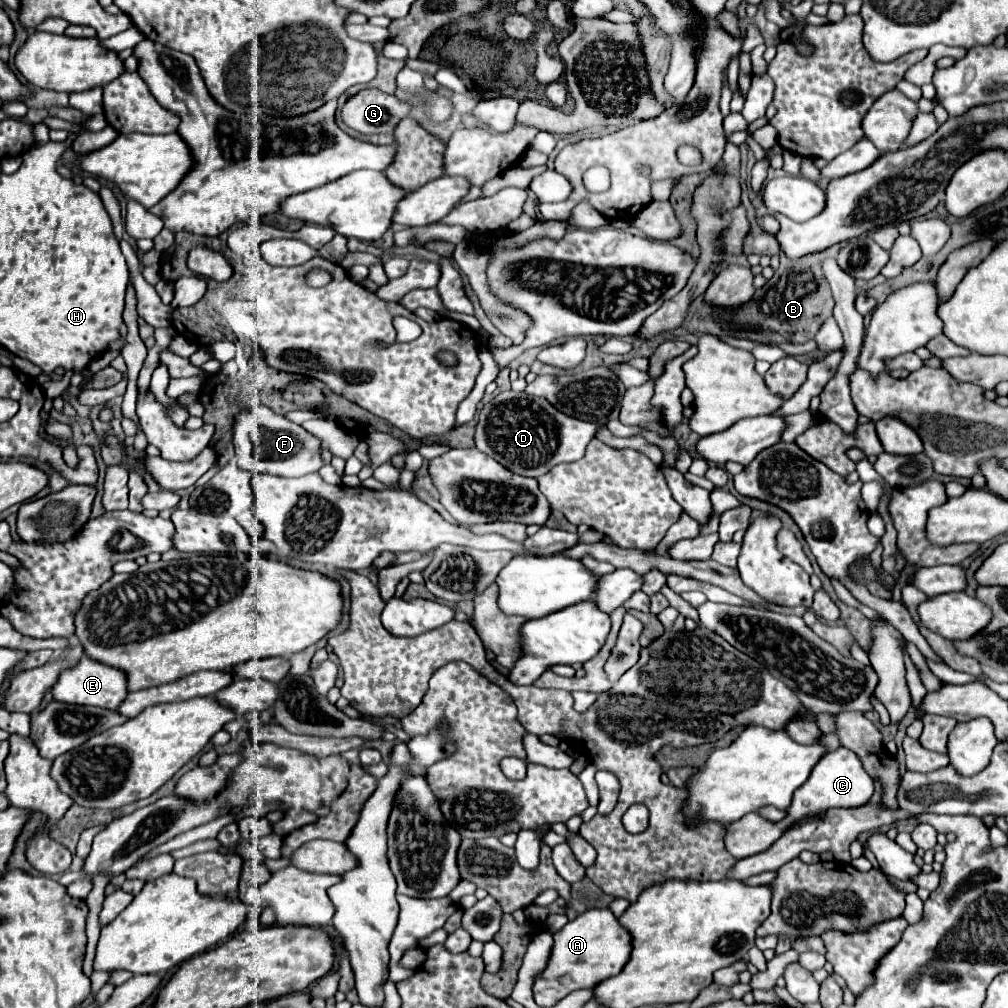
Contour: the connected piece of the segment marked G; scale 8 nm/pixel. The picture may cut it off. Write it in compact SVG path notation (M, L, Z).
M367 88L351 96L341 108L341 120L345 126L359 134L389 134L409 112L397 96L389 96L381 90Z

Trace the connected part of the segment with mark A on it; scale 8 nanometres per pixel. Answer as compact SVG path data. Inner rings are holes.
M591 908L567 922L555 936L545 970L533 982L533 998L539 1006L555 1006L567 994L593 988L601 980L621 972L631 954L631 936L609 908Z

